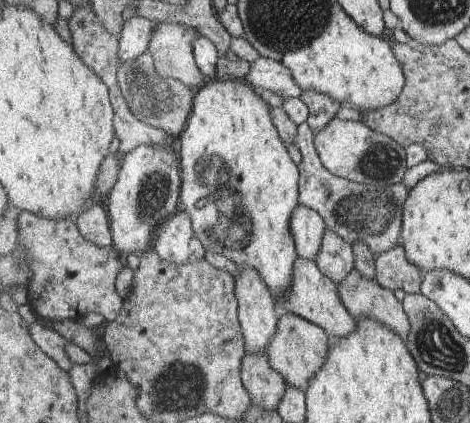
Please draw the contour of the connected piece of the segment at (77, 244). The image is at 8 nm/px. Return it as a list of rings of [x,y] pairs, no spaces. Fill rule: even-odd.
[[[24,211],[19,219],[19,242],[27,246],[34,271],[28,288],[33,312],[37,316],[63,321],[84,318],[88,312],[99,309],[108,323],[114,321],[123,302],[110,308],[108,298],[116,294],[116,280],[125,266],[120,252],[114,246],[101,247],[88,240],[80,232],[74,216],[56,220]]]

